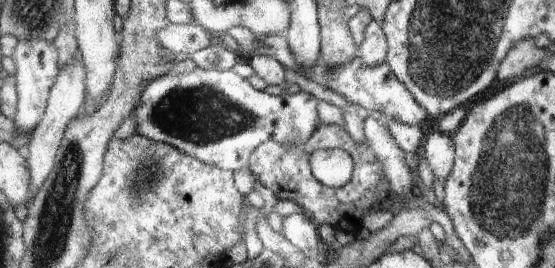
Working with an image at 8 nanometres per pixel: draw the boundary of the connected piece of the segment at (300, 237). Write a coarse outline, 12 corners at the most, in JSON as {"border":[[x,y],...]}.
{"border":[[302,212],[283,217],[281,233],[305,252],[321,244]]}

